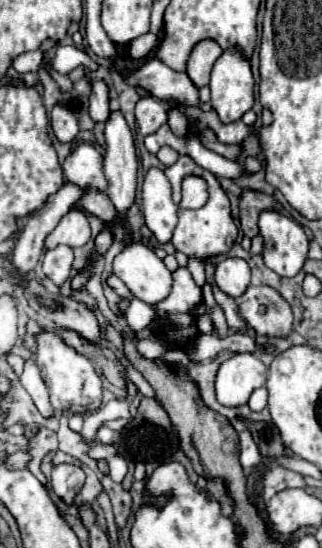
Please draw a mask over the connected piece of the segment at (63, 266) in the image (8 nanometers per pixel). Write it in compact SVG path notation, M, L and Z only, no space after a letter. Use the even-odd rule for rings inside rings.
M56 246L52 250L46 250L46 254L44 254L44 274L56 286L60 286L62 282L66 282L70 278L72 262L74 262L74 252L72 252L70 246Z

